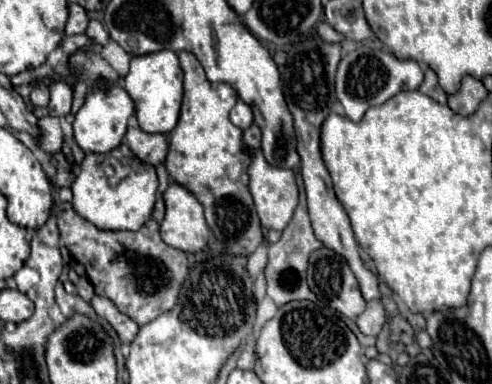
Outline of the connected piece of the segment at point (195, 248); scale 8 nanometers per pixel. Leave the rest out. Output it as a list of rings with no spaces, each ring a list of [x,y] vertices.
[[[170,181],[162,193],[166,203],[166,215],[160,223],[162,239],[184,253],[198,253],[206,249],[210,229],[204,219],[202,205],[198,199],[180,183]]]

